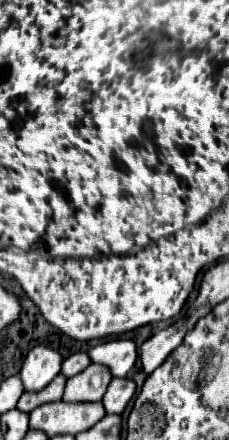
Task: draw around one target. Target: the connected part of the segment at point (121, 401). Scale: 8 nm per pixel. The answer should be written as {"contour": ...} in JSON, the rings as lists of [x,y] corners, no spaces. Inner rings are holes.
{"contour":[[[119,377],[119,379],[113,379],[109,383],[109,389],[103,397],[103,405],[105,405],[107,413],[121,415],[133,395],[135,395],[135,381]]]}

